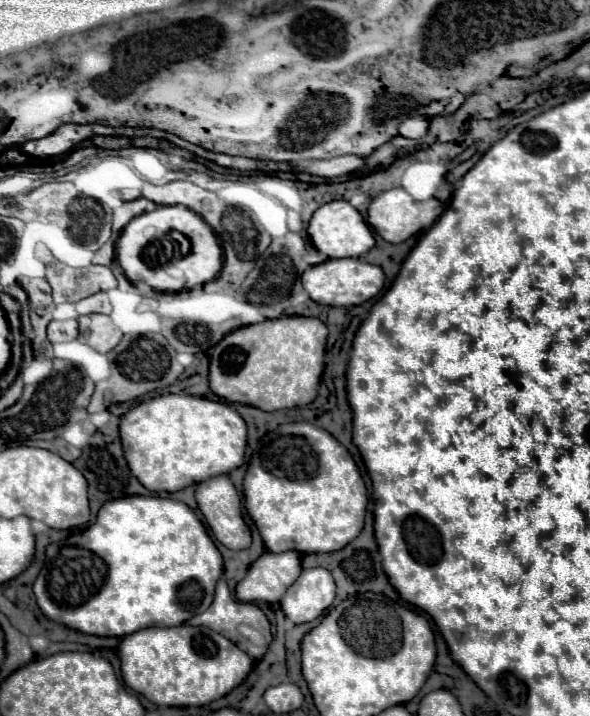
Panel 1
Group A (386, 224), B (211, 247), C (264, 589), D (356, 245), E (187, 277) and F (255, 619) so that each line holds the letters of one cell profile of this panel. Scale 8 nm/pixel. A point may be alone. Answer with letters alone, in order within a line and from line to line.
A
B E
C
D
F

